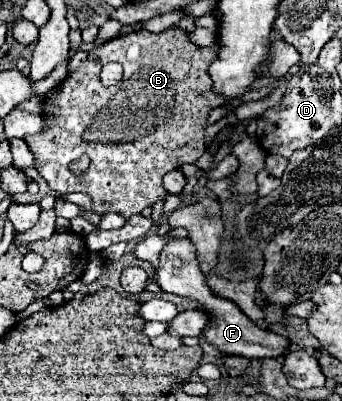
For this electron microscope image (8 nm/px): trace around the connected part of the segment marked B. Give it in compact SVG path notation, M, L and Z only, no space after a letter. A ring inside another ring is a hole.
M177 26L159 34L139 30L109 40L101 48L91 50L89 58L75 72L71 72L65 84L59 86L59 90L55 88L47 94L41 112L47 128L35 136L25 138L37 158L37 172L57 194L81 192L91 196L93 210L97 214L121 212L129 218L139 214L145 206L153 206L157 200L167 196L163 188L163 176L171 170L179 170L185 164L197 164L197 160L203 156L209 112L227 102L225 96L217 96L217 92L213 92L211 76L207 76L207 68L213 60L217 60L217 56L219 46L195 46L189 40L189 32ZM107 62L123 64L123 78L109 88L99 80L101 66ZM83 154L91 158L91 166L81 176L75 176L69 170L69 164L79 160Z

